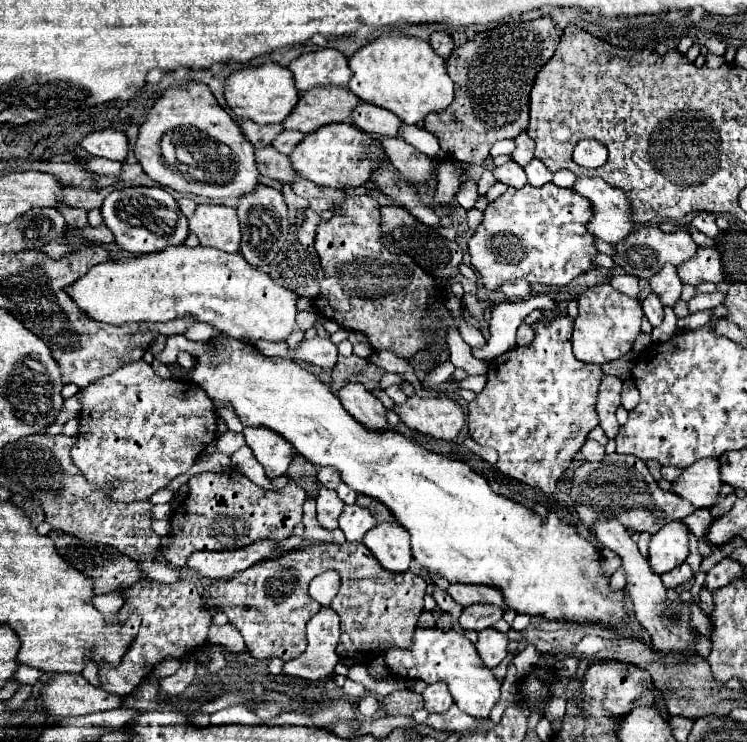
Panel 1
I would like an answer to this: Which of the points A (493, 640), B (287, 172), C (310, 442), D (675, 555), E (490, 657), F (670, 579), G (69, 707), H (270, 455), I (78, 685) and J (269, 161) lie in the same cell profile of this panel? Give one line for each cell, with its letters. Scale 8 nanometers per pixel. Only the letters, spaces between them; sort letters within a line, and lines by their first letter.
A E
B J
C
D
F
G I
H

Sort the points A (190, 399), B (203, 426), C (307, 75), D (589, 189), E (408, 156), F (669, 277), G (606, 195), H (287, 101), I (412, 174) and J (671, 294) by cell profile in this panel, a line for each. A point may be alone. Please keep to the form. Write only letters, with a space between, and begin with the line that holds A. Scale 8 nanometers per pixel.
A B
C
D G
E I
F J
H

